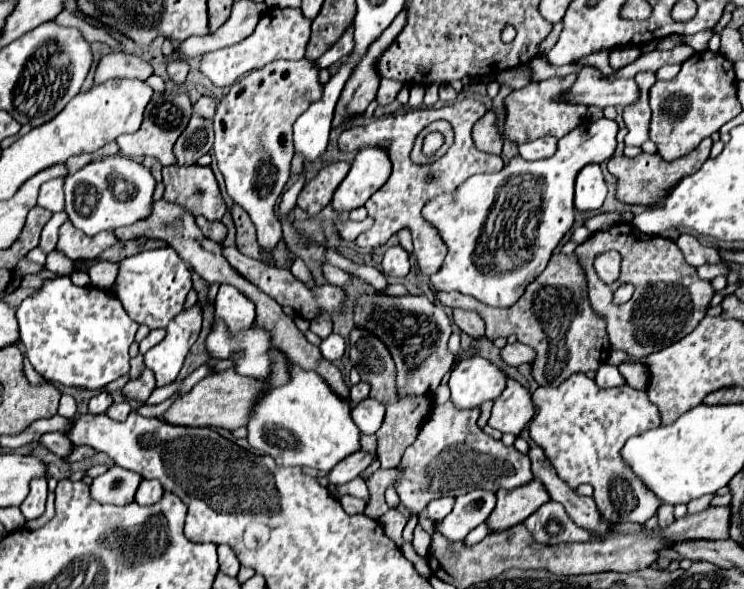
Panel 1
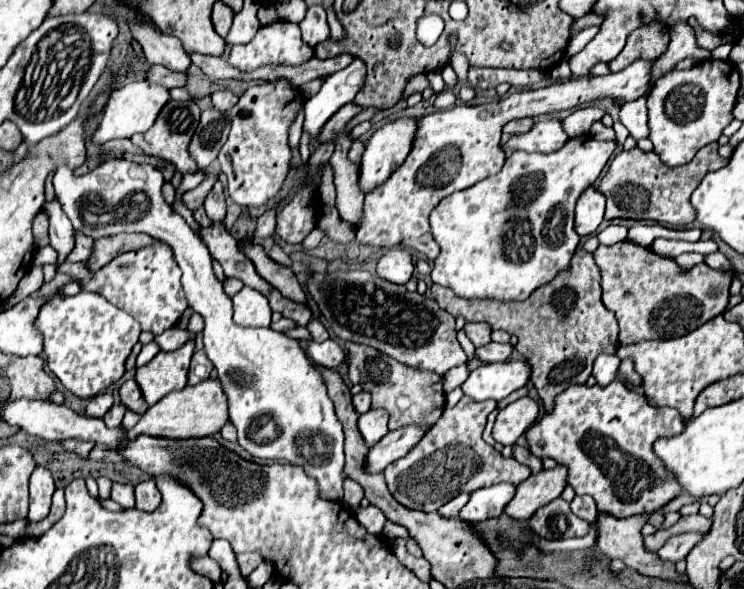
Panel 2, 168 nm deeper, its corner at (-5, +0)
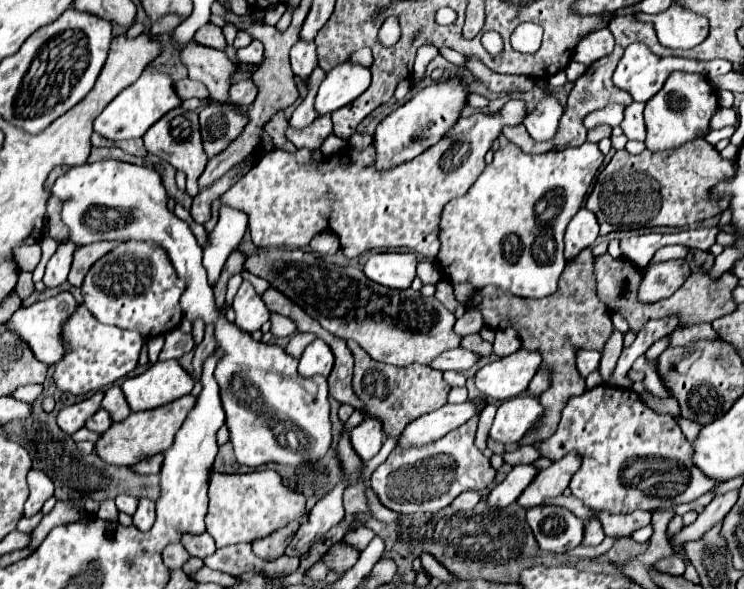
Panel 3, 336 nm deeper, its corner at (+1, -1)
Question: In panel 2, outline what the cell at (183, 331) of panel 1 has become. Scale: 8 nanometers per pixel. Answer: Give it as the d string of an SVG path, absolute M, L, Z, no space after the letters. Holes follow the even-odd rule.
M187 340L183 348L177 348L177 352L161 350L149 364L137 368L135 380L149 406L157 404L169 392L185 388L193 350L195 350L195 342Z

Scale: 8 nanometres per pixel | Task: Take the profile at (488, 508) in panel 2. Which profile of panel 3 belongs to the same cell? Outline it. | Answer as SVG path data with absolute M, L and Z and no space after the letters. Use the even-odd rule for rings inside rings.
M515 465L511 469L511 473L505 477L505 481L501 481L491 491L491 495L487 497L487 501L491 505L497 505L497 507L511 505L527 489L527 485L533 481L533 477L537 473L539 473L539 469L535 465Z

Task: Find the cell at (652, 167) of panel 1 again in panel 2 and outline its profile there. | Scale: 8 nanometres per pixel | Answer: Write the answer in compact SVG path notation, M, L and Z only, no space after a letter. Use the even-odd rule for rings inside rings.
M711 142L701 148L689 164L669 168L665 166L655 152L643 152L633 148L621 152L613 158L605 178L599 184L599 190L607 198L605 218L635 218L635 220L655 220L671 226L687 226L695 220L695 210L689 202L691 192L699 186L703 176L711 170L719 170L727 164L725 158L717 154L719 144Z

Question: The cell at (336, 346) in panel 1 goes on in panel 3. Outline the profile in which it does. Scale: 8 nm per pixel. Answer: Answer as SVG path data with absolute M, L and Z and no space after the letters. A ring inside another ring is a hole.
M321 339L309 343L299 359L299 373L303 377L313 377L313 375L329 377L331 367L333 367L333 353L329 345L325 345Z

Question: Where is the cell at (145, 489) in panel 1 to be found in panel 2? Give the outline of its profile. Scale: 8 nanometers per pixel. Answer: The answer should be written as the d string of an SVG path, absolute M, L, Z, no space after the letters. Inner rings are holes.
M147 480L135 486L135 496L137 496L137 508L151 512L161 504L161 492L155 486L155 480Z

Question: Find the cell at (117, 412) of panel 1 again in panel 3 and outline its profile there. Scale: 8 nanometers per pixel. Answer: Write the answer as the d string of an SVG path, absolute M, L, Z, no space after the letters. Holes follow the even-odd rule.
M99 409L99 411L89 419L89 421L85 421L85 427L91 429L91 431L95 431L95 433L103 433L103 431L107 431L109 425L111 425L109 413L103 411L103 409Z

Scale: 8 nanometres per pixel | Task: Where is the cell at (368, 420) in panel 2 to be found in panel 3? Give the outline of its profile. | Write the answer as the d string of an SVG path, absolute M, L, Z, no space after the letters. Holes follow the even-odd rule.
M365 419L349 433L351 433L351 447L363 461L369 461L379 453L383 445L383 429L377 419Z

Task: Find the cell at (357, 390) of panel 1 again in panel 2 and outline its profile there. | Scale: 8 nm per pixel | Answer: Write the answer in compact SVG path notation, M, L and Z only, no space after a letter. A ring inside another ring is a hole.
M361 390L359 394L353 396L353 406L355 406L355 410L357 410L359 414L367 412L367 410L371 408L371 394L365 392L365 390Z

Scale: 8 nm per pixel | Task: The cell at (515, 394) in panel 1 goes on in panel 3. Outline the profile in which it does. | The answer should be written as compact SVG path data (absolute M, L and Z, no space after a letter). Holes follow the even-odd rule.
M517 395L499 403L491 427L491 439L499 443L519 443L531 429L537 429L545 409L537 397Z

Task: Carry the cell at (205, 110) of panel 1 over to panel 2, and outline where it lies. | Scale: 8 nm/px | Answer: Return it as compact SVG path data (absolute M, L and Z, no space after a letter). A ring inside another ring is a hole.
M217 90L211 94L211 102L213 102L213 108L217 108L219 112L225 112L229 106L237 102L237 96L229 90Z

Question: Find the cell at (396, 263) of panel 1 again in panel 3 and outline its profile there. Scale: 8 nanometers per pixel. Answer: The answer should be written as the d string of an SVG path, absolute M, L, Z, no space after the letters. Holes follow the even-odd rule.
M373 253L363 265L363 273L377 285L409 289L415 279L415 267L415 253Z

